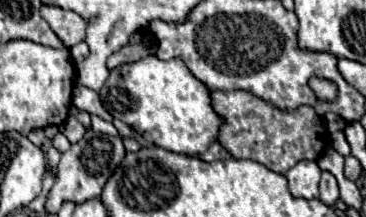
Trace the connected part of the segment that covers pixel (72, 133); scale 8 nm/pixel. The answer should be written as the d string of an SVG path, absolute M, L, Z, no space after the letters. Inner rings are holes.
M69 116L67 122L61 126L61 132L63 132L63 134L69 138L69 142L73 144L73 142L79 142L79 140L83 138L85 128L83 128L83 124L81 124L75 116Z

